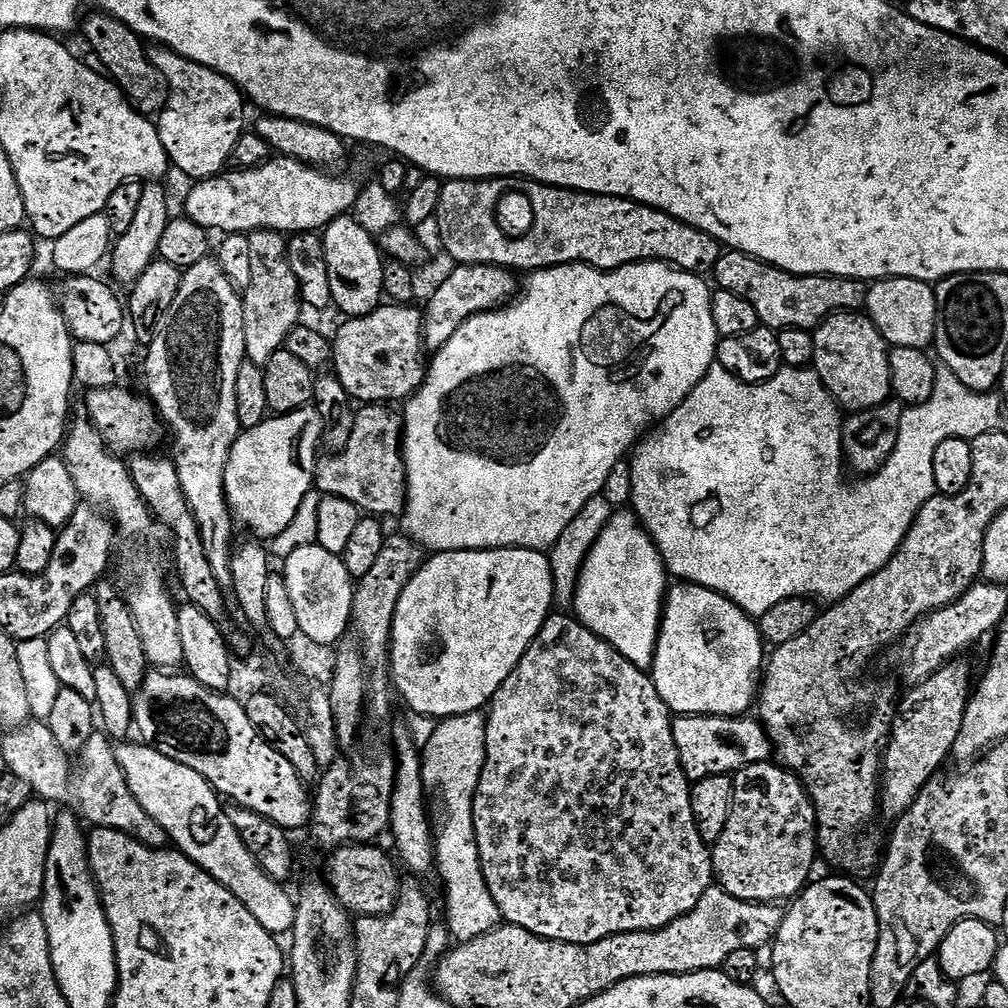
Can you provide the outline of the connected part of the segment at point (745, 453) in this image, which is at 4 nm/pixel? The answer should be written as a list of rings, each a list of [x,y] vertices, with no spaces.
[[[719,366],[712,367],[711,370],[702,378],[702,382],[698,382],[698,386],[694,386],[694,390],[690,390],[690,394],[685,400],[679,404],[673,412],[668,415],[664,420],[659,421],[637,443],[634,451],[631,453],[630,461],[632,460],[632,504],[630,504],[631,511],[636,513],[636,517],[640,519],[646,531],[651,534],[652,541],[656,543],[656,548],[660,552],[661,558],[664,560],[664,567],[668,569],[669,573],[677,581],[687,582],[689,584],[697,584],[703,588],[709,588],[714,590],[718,594],[722,594],[727,600],[732,600],[740,607],[740,609],[753,618],[758,618],[762,614],[766,614],[766,610],[774,610],[774,606],[778,606],[778,602],[786,602],[790,598],[795,596],[802,596],[805,598],[811,598],[813,601],[821,602],[820,600],[828,600],[824,602],[835,602],[837,600],[845,600],[852,591],[858,587],[862,582],[866,582],[866,578],[870,578],[878,570],[882,570],[890,562],[890,558],[894,558],[894,554],[900,548],[900,545],[904,543],[906,534],[912,528],[912,523],[916,521],[916,516],[922,510],[922,506],[928,500],[931,500],[933,496],[937,495],[936,483],[934,482],[934,450],[942,442],[946,442],[946,438],[962,438],[963,440],[973,440],[978,438],[982,434],[987,432],[995,432],[1001,427],[1000,424],[1000,404],[1001,401],[997,399],[992,392],[972,392],[963,384],[963,382],[956,376],[951,374],[937,375],[936,385],[934,386],[934,394],[924,404],[917,404],[909,407],[905,411],[904,415],[900,418],[900,433],[898,434],[898,442],[896,443],[896,449],[894,454],[886,462],[886,466],[881,472],[876,472],[870,477],[857,479],[857,484],[847,484],[844,481],[844,472],[846,473],[846,457],[844,455],[844,448],[842,447],[842,434],[840,433],[840,426],[842,423],[842,412],[838,407],[835,400],[824,388],[824,384],[820,381],[820,376],[811,367],[806,368],[789,368],[787,366],[781,368],[780,373],[774,378],[770,378],[766,382],[761,384],[743,384],[738,378],[734,378],[734,374],[730,374],[726,370],[722,370]]]

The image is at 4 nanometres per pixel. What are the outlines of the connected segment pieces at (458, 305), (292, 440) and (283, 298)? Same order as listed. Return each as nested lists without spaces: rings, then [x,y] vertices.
[[[462,264],[454,268],[446,282],[435,291],[434,296],[427,300],[424,313],[424,346],[429,353],[435,354],[454,334],[458,334],[458,326],[466,322],[470,317],[483,312],[494,312],[498,308],[505,307],[517,295],[518,280],[509,269],[490,266],[489,264]]]
[[[312,406],[273,415],[258,426],[241,431],[224,471],[224,497],[231,519],[249,528],[256,538],[282,534],[294,514],[298,514],[302,498],[313,491],[318,463],[316,451],[321,451],[323,435],[324,423]]]
[[[263,228],[260,232],[247,233],[250,242],[250,286],[242,290],[244,302],[245,357],[250,362],[263,366],[285,347],[287,336],[301,323],[300,287],[290,270],[288,242],[283,232],[271,232]]]

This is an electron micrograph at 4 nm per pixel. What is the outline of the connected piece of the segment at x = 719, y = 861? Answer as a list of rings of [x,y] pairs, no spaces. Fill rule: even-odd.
[[[776,762],[746,766],[735,773],[732,789],[734,798],[726,830],[722,830],[722,838],[718,838],[718,842],[710,848],[715,883],[739,900],[753,900],[756,904],[791,901],[813,879],[812,867],[816,864],[816,856],[818,860],[816,811],[808,791],[795,772]]]

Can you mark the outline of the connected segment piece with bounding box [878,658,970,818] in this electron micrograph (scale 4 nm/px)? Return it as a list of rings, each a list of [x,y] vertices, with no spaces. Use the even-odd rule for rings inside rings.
[[[957,658],[944,664],[930,678],[915,685],[912,692],[904,701],[899,701],[896,718],[892,722],[892,736],[888,740],[888,747],[884,749],[882,765],[882,795],[878,800],[878,808],[891,818],[899,818],[918,798],[918,794],[941,771],[944,763],[949,763],[952,747],[958,738],[958,730],[962,730],[962,718],[966,714],[966,706],[970,695],[969,689],[964,689],[964,675],[968,668],[963,659]]]

